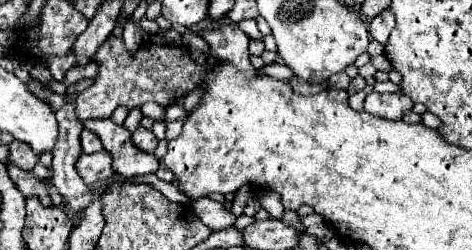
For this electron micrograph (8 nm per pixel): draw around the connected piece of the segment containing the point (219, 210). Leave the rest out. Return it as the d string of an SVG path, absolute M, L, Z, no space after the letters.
M201 197L199 201L195 201L191 205L191 209L193 209L193 213L197 213L197 217L201 217L201 221L205 225L209 225L215 231L227 229L235 223L235 215L229 213L223 203L217 203L213 199L203 199Z

